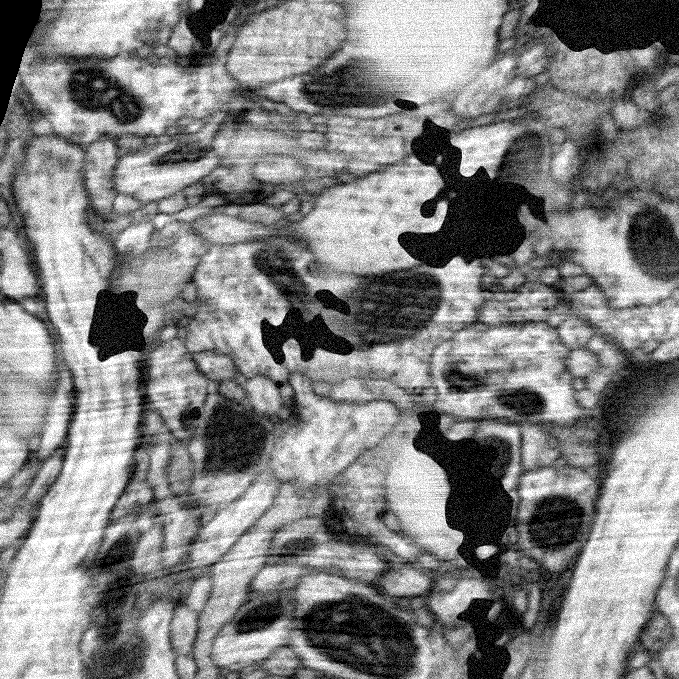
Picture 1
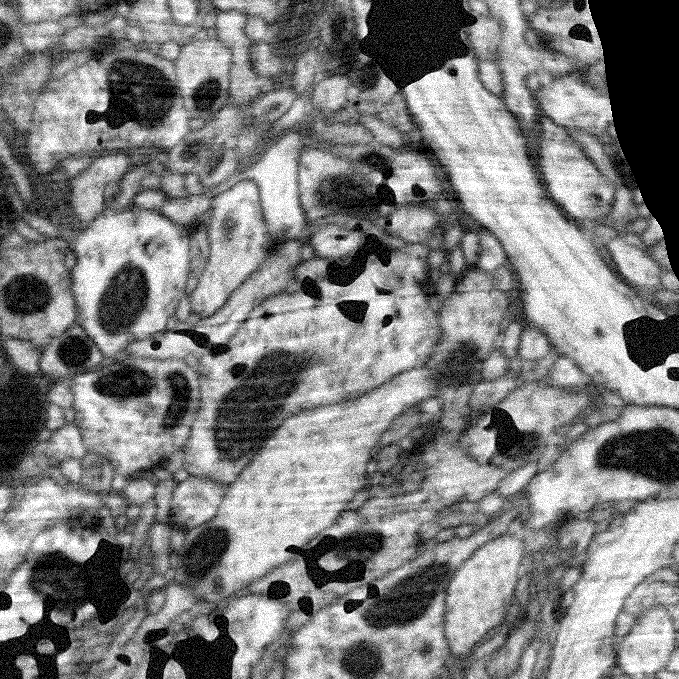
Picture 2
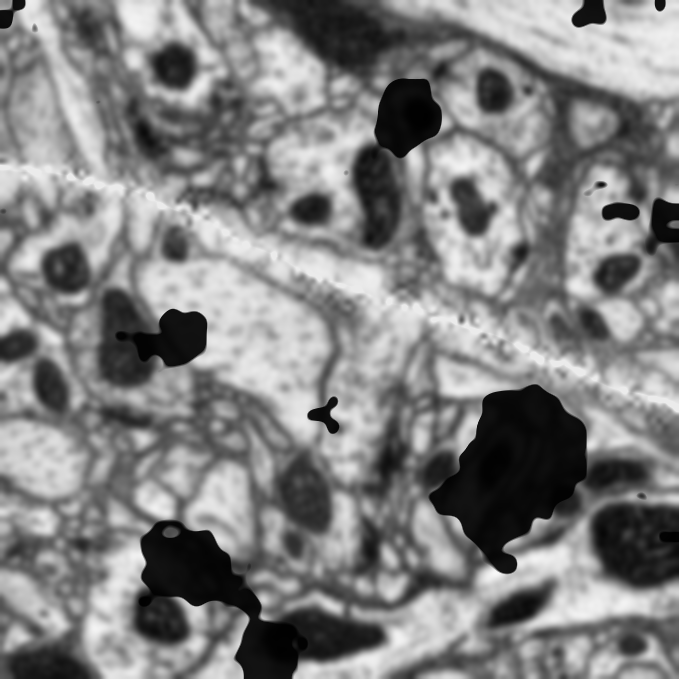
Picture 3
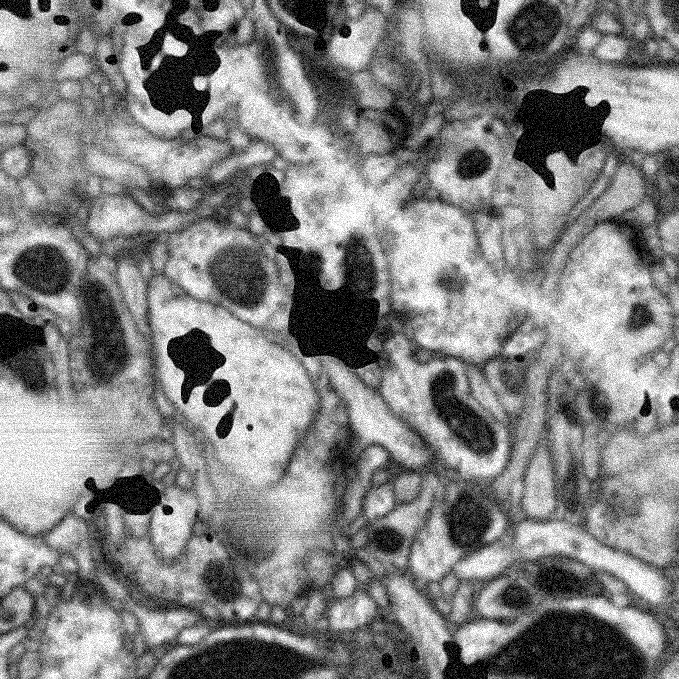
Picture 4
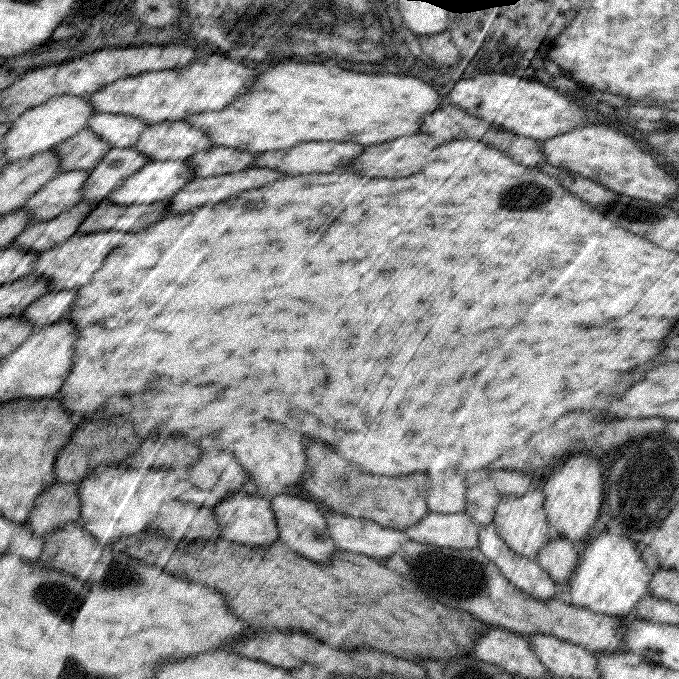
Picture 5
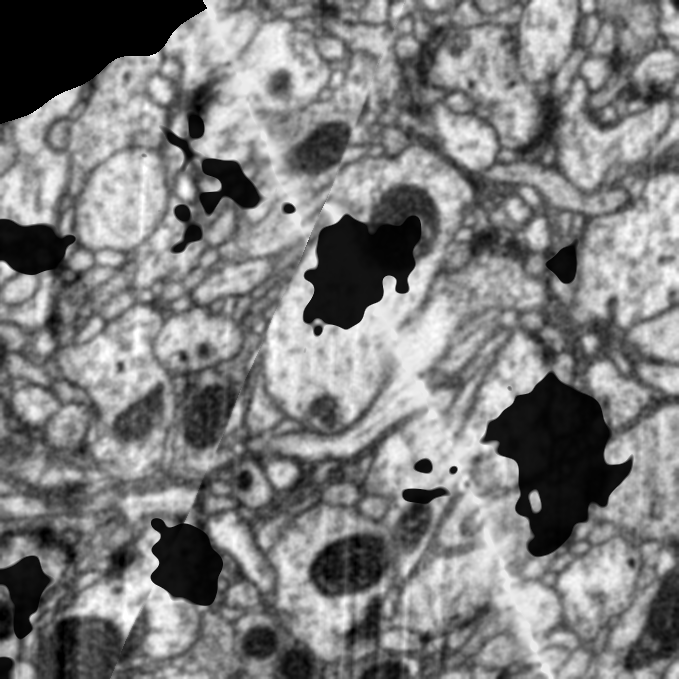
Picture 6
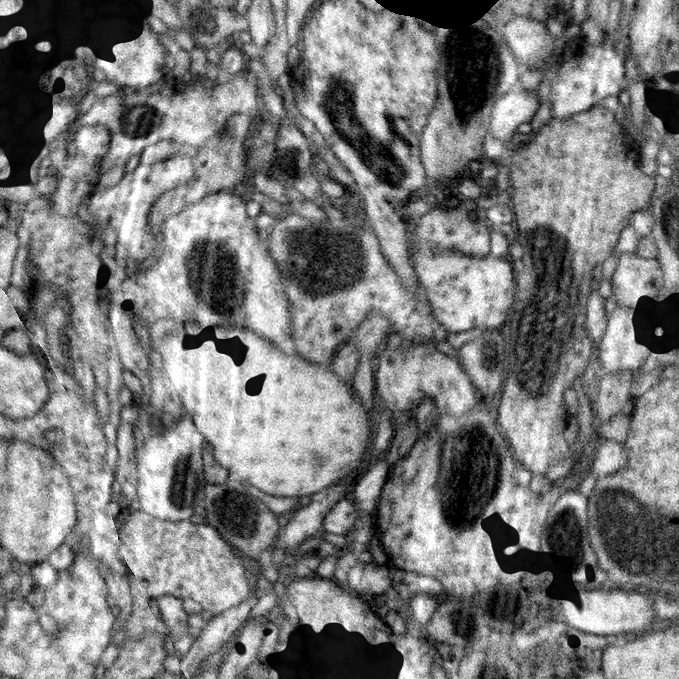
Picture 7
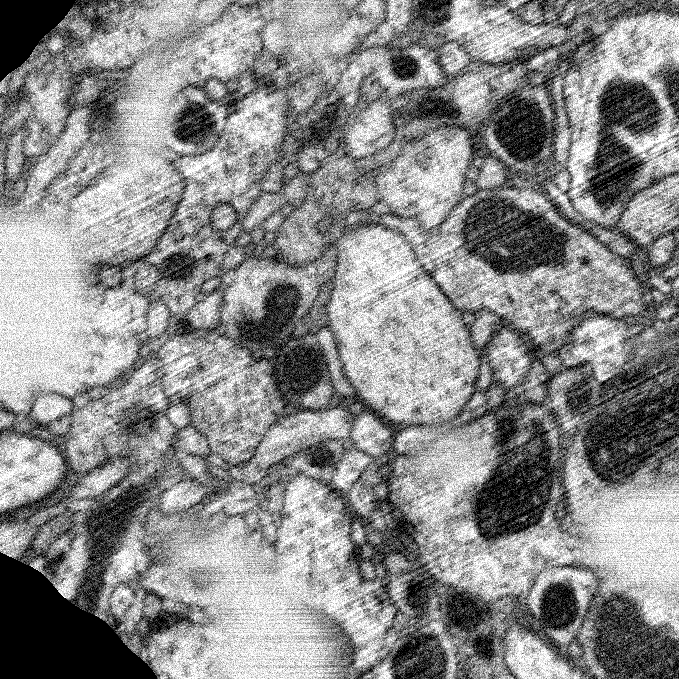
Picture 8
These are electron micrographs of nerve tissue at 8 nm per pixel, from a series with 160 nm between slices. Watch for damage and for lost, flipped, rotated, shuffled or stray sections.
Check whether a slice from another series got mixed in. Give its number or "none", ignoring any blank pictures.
5

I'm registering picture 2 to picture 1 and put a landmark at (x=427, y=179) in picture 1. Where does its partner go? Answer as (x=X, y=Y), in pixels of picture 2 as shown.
(x=282, y=539)

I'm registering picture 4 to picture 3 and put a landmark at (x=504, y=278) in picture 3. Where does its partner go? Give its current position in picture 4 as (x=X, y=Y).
(x=493, y=343)

